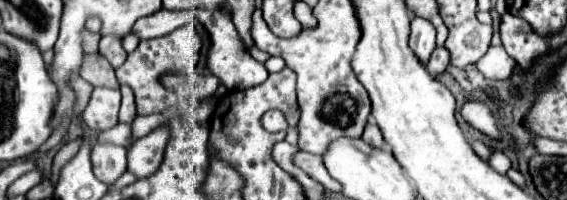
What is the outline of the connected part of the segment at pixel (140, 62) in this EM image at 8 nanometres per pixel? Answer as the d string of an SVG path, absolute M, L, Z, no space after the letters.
M187 24L187 26L181 26L181 28L173 30L167 36L153 38L153 40L141 40L139 46L137 46L137 50L127 56L125 64L119 66L115 70L115 74L117 74L117 80L121 84L131 86L131 90L135 90L135 94L146 94L144 96L144 115L162 112L169 107L170 101L173 100L169 100L169 98L172 98L168 95L171 92L167 92L161 86L159 76L165 74L165 72L169 72L169 70L181 70L181 68L195 66L195 62L199 60L199 52L201 52L199 30L197 30L195 24Z

